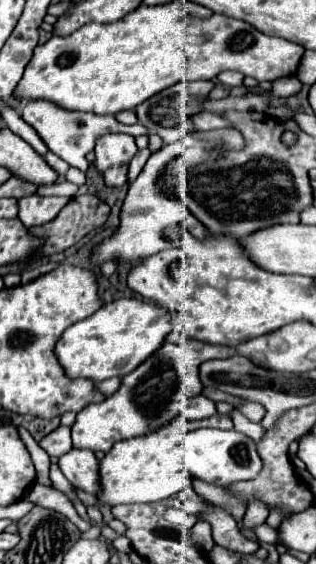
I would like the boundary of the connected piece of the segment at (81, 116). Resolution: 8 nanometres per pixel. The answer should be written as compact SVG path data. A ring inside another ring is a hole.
M31 100L21 108L21 118L35 128L35 132L41 136L41 140L47 144L47 148L63 158L69 166L79 168L81 172L89 170L87 154L93 150L97 136L107 134L107 132L127 132L133 136L149 136L149 130L143 124L117 124L115 116L99 116L99 114L89 114L89 112L77 112L77 110L65 110L49 100Z

